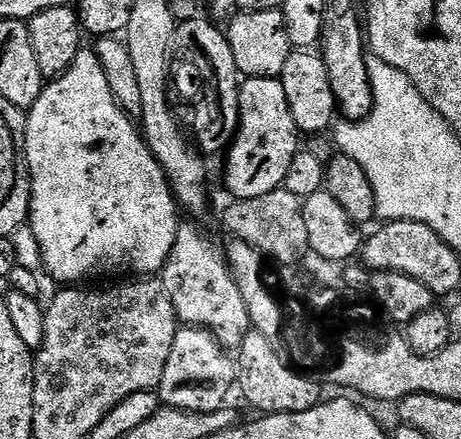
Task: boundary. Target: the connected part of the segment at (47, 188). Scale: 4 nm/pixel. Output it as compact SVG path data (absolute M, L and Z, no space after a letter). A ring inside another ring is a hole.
M82 49L78 53L78 57L74 57L74 65L70 65L70 69L66 69L66 73L62 73L59 79L51 80L45 86L44 91L38 97L38 101L34 101L34 105L27 108L26 122L24 125L24 155L28 159L28 178L32 181L32 206L30 208L30 226L34 229L34 237L38 237L38 249L42 249L42 261L44 262L43 270L49 271L54 278L60 282L60 285L80 285L91 275L112 275L115 271L133 271L131 274L136 277L152 277L157 273L163 272L166 261L170 257L170 249L174 249L174 241L176 240L176 228L178 226L178 218L176 219L176 211L178 212L178 204L175 195L172 194L171 187L168 186L168 177L164 170L158 165L158 161L152 156L152 150L148 148L148 144L144 142L144 136L138 130L137 124L128 118L126 112L114 101L114 93L110 93L110 84L106 81L106 73L102 73L102 61L98 61L95 50Z

